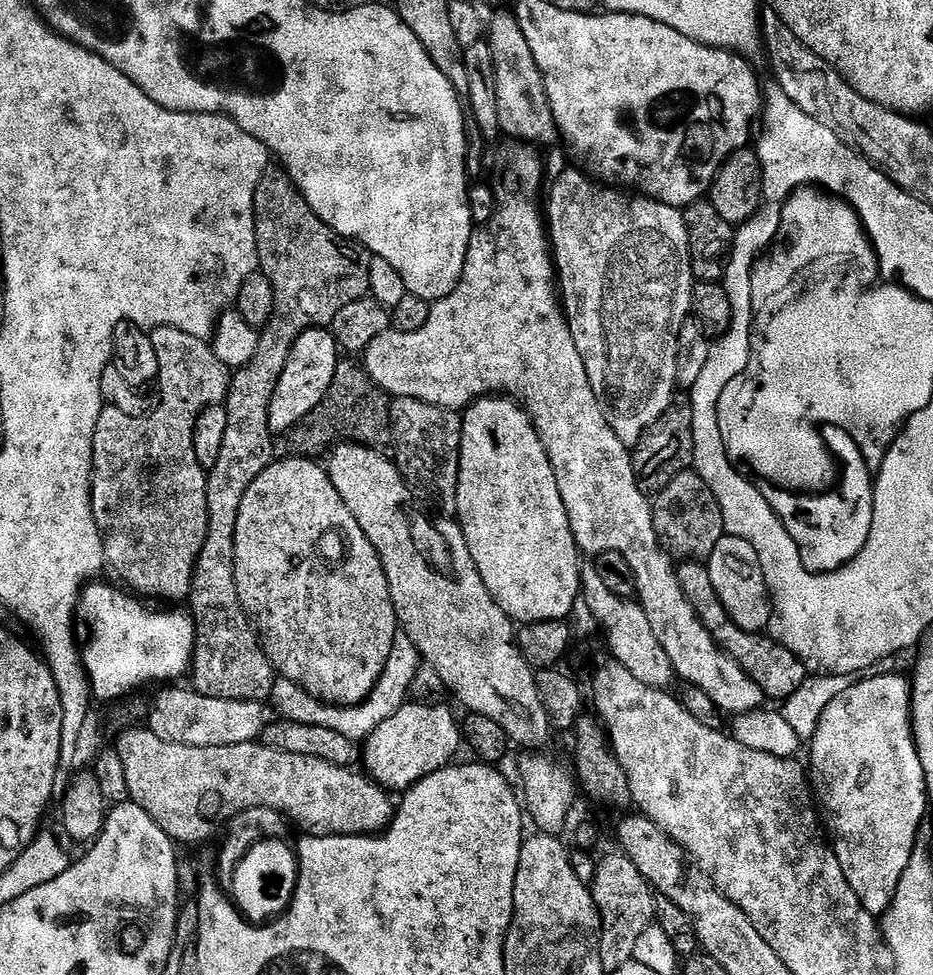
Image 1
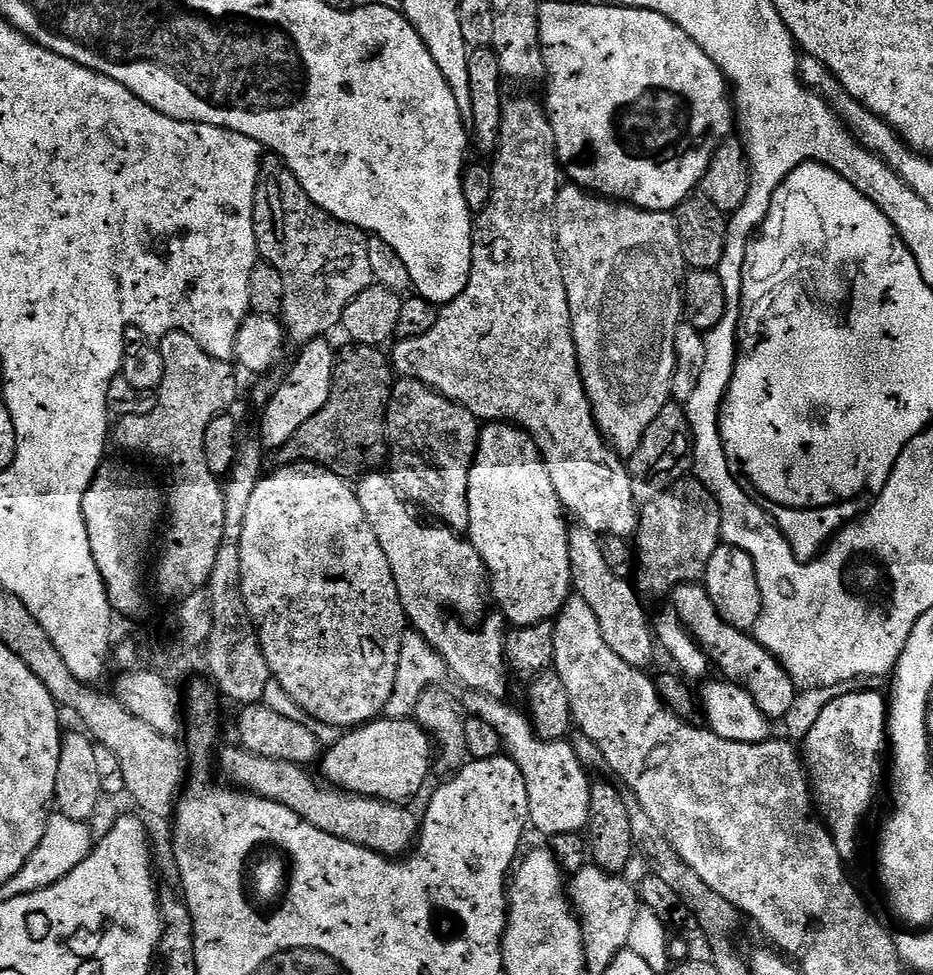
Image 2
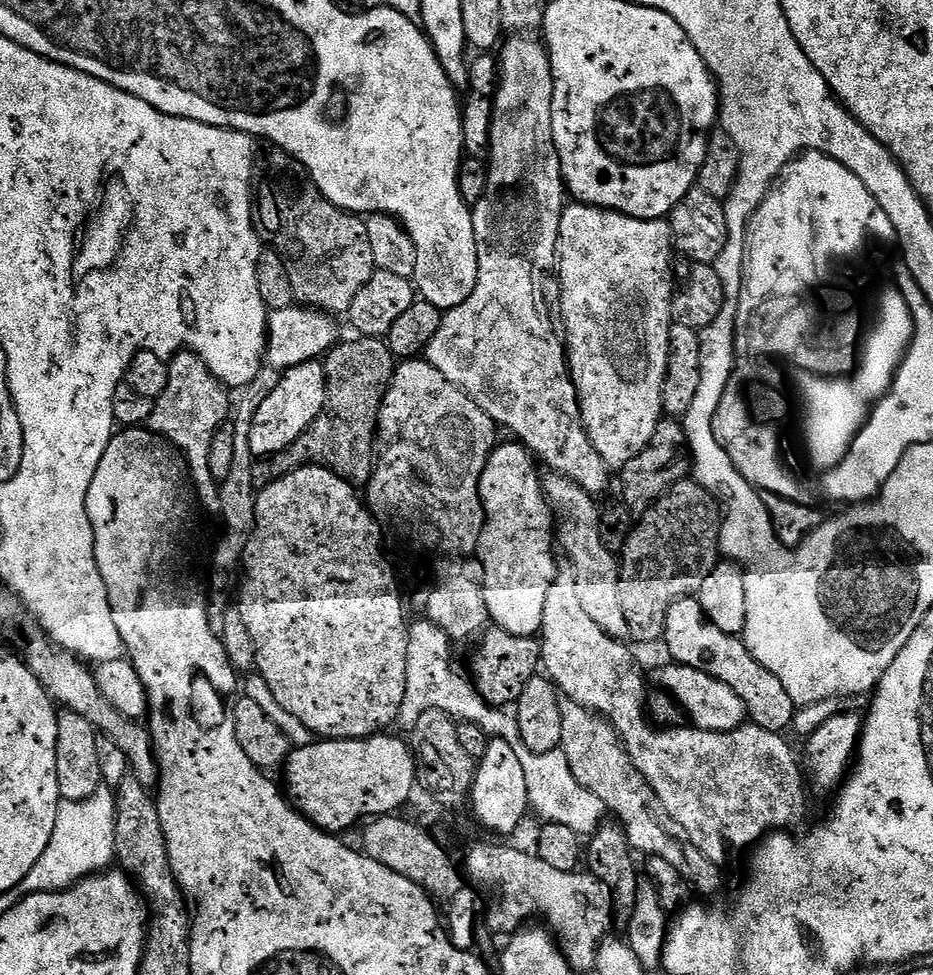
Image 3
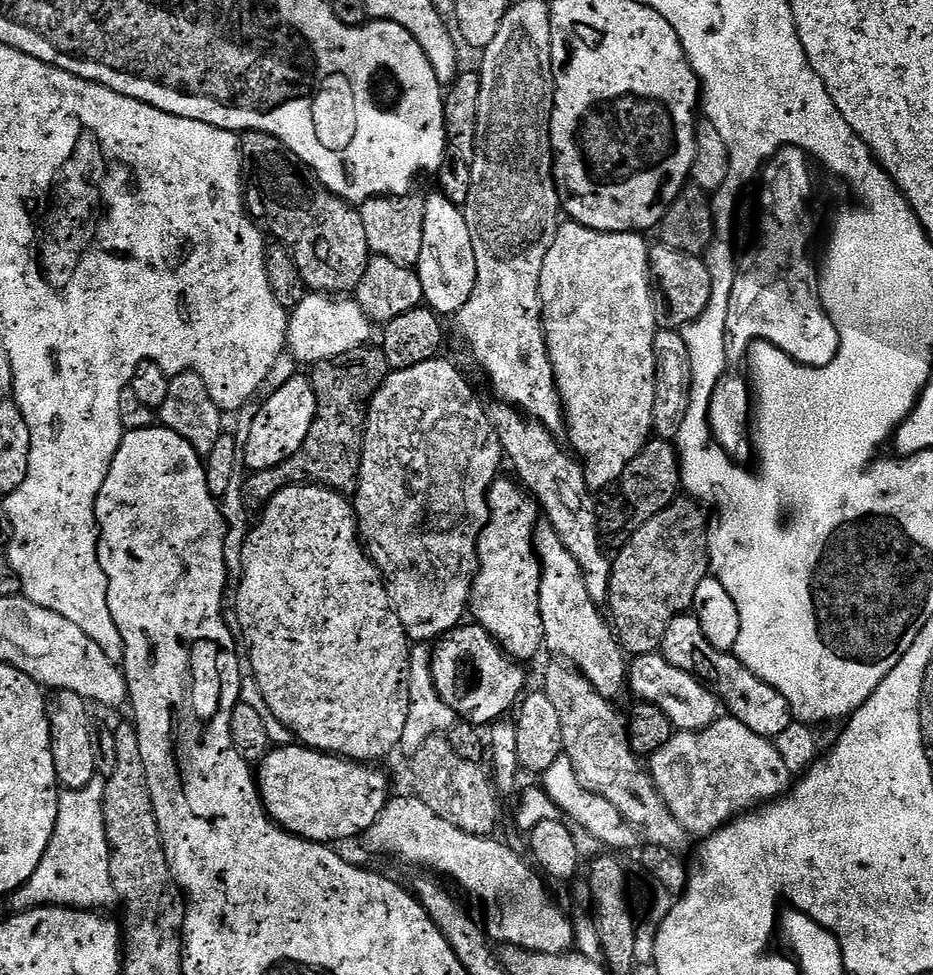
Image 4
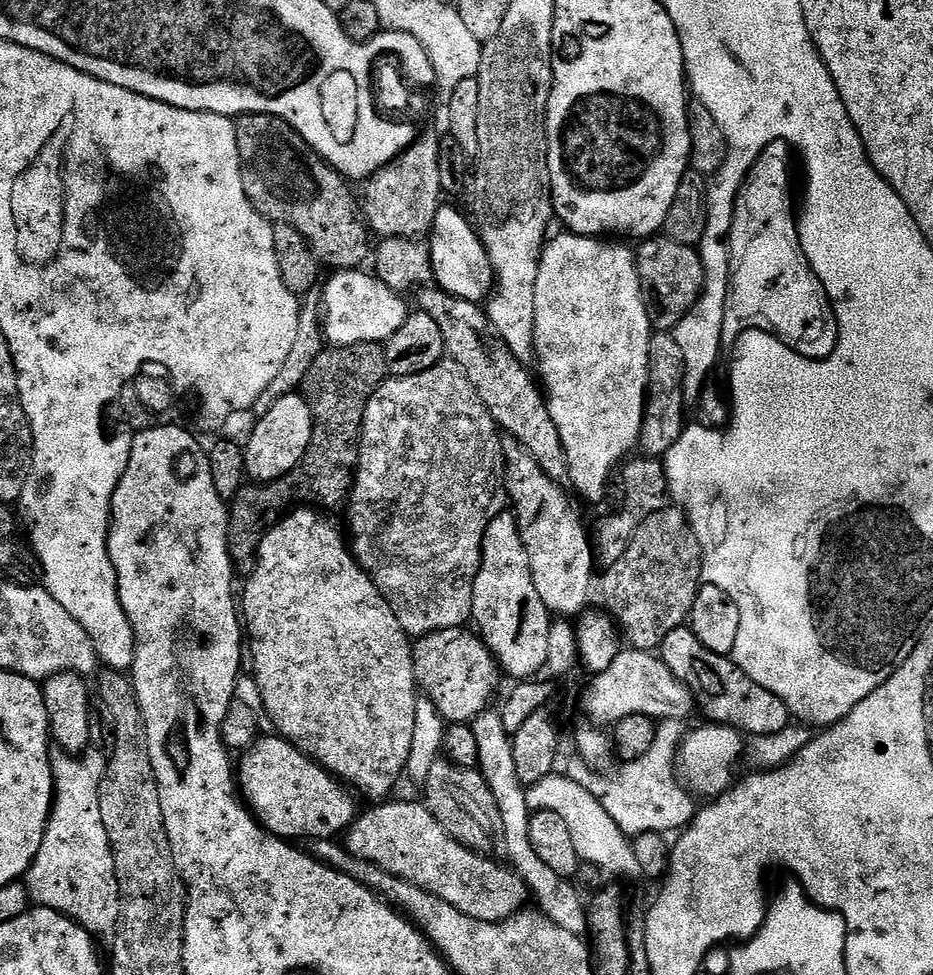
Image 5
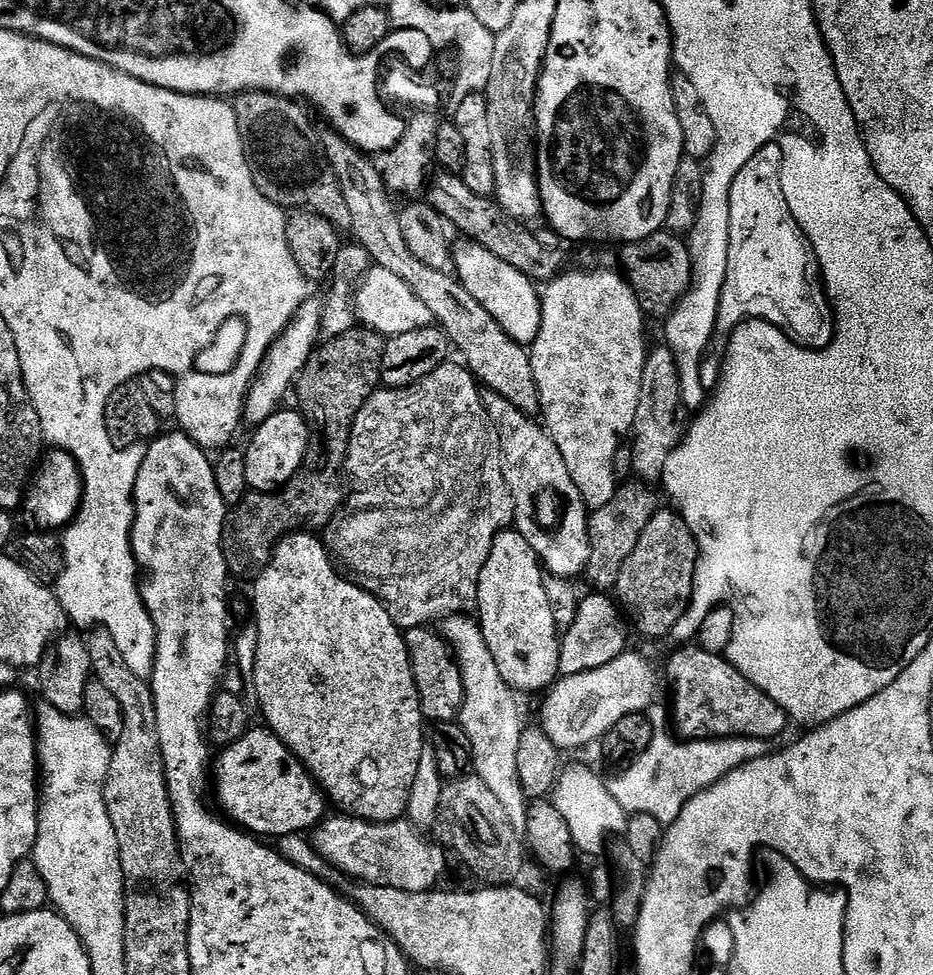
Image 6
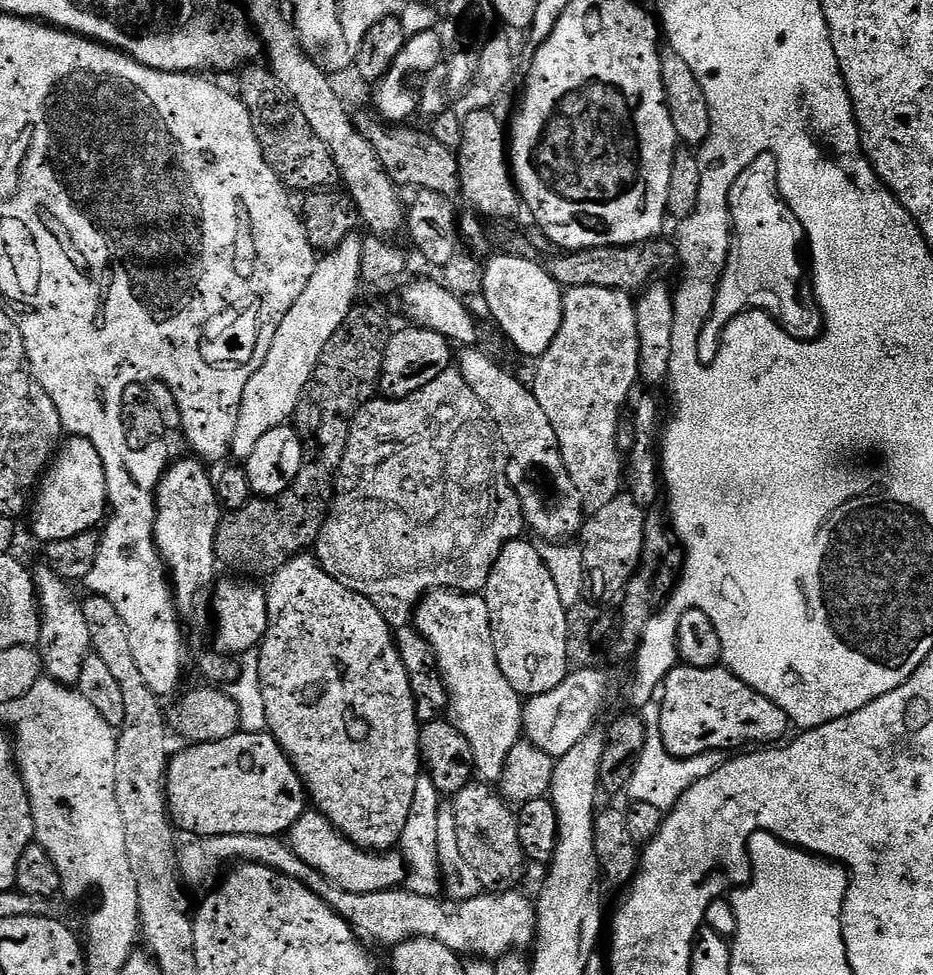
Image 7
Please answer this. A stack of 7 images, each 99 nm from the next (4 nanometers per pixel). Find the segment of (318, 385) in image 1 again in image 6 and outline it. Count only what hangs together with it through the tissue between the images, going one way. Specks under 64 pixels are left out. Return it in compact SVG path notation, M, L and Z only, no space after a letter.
M299 411L275 412L266 422L255 425L252 441L244 448L246 458L246 482L253 492L278 492L285 488L290 478L298 474L304 461L310 456L308 422Z

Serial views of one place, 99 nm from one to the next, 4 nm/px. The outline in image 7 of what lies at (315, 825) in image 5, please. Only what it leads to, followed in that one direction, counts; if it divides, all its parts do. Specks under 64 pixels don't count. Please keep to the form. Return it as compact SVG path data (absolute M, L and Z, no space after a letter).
M235 732L230 738L222 738L222 742L206 742L205 744L193 744L184 746L180 753L173 755L168 762L168 778L166 781L166 799L168 801L168 815L175 827L181 833L189 832L189 837L203 838L206 836L225 836L226 834L258 834L259 836L280 836L287 833L288 829L302 818L306 810L306 789L300 781L300 776L288 761L288 755L280 749L279 742L272 737L272 733L263 732Z

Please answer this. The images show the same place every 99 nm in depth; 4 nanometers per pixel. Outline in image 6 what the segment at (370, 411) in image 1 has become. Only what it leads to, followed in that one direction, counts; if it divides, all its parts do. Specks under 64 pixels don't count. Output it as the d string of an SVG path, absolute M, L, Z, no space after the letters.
M355 326L340 337L321 343L306 362L294 385L294 396L300 399L298 411L307 420L312 435L310 458L304 461L298 474L288 480L285 488L278 492L249 491L242 502L231 509L224 557L235 579L237 576L240 580L255 581L272 561L272 552L285 536L305 530L324 530L336 519L346 499L341 476L346 468L354 418L381 387L380 367L385 343L385 337L379 332Z

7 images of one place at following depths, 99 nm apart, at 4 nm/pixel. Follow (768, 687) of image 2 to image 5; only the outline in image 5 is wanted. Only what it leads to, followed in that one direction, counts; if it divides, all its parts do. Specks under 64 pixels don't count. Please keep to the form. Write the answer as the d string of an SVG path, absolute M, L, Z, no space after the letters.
M683 626L672 630L661 642L658 655L670 670L670 674L674 674L674 678L678 678L678 682L682 682L692 691L695 707L705 716L703 718L705 721L725 724L728 728L736 728L749 737L778 734L778 730L786 730L789 726L790 713L786 702L782 702L782 698L778 698L778 694L770 694L770 690L766 690L766 686L758 686L758 682L754 682L754 678L746 675L735 660L722 654L714 654L714 650L706 650L706 646L702 646L702 642L698 642L698 638L692 633L691 627Z

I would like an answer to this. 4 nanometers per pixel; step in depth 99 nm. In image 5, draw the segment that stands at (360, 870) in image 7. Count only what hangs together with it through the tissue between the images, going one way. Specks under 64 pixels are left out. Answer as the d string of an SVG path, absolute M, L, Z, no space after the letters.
M400 800L397 804L393 802L380 802L369 812L361 811L353 820L351 828L346 833L346 846L354 858L362 858L366 862L374 862L382 870L394 874L398 878L406 878L406 882L414 882L422 890L442 898L442 902L450 902L464 914L481 920L482 922L494 922L508 920L514 913L525 907L526 889L522 878L517 872L512 871L507 863L499 859L482 856L472 848L459 844L442 825L430 814L423 803L411 804L408 800Z

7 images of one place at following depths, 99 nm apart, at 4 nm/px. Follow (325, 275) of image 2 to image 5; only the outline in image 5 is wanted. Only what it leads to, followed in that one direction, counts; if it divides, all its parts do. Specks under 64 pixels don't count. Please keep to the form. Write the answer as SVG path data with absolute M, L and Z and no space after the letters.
M250 114L249 116L235 117L236 137L238 138L238 154L240 155L240 169L242 170L242 186L246 190L246 198L250 198L250 202L267 220L271 220L273 225L289 224L294 226L294 230L298 230L298 234L302 234L302 238L306 238L306 242L312 248L313 254L321 265L327 266L332 270L356 270L361 267L360 264L364 259L369 259L370 246L368 250L368 236L370 237L370 229L362 215L361 205L358 203L358 196L351 192L349 181L345 180L340 173L335 172L330 165L320 157L314 149L307 144L295 130L288 125L282 118L274 118L270 114Z

